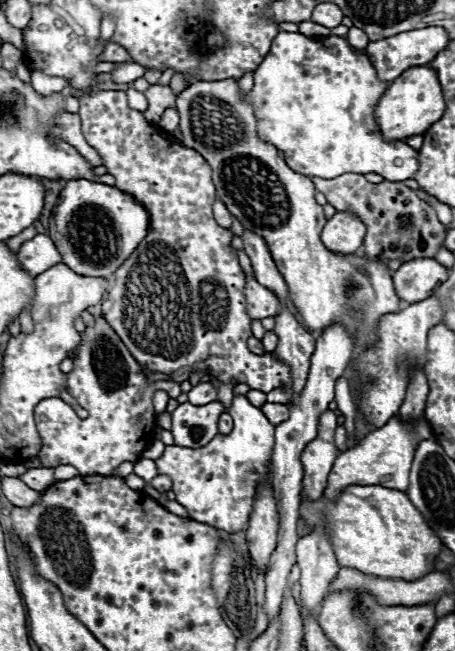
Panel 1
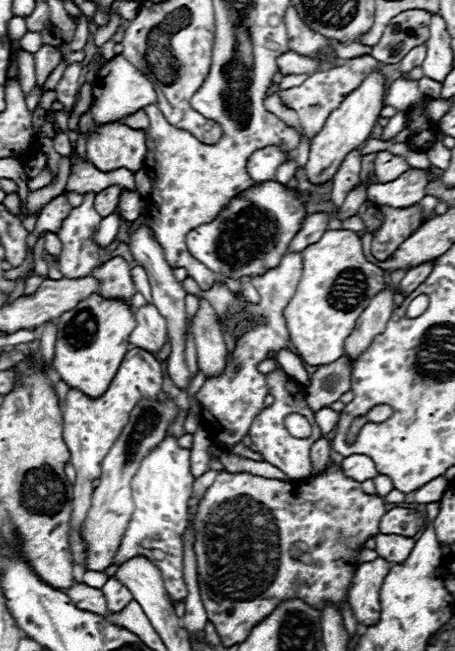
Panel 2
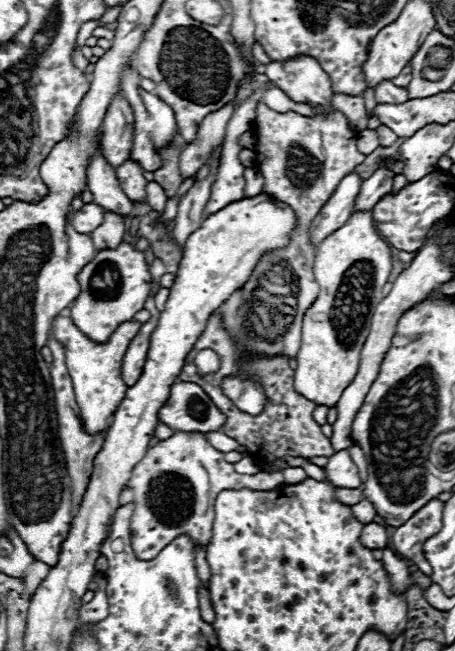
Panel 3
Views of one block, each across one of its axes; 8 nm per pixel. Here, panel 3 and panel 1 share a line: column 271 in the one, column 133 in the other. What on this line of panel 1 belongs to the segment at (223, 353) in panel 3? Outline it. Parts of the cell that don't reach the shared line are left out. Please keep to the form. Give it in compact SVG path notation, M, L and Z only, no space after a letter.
M94 316L94 324L86 326L82 344L76 350L74 370L68 374L68 392L88 410L88 418L78 418L75 409L60 397L46 398L36 404L34 418L42 438L38 452L42 466L50 468L60 462L76 466L82 476L110 476L122 462L136 462L152 442L150 438L156 428L152 398L158 390L168 392L170 398L180 396L180 384L176 382L148 384L140 364L104 316Z

